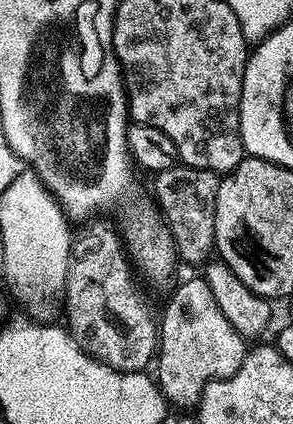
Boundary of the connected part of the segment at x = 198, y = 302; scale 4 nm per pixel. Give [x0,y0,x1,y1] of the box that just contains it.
[156,278,248,406]

